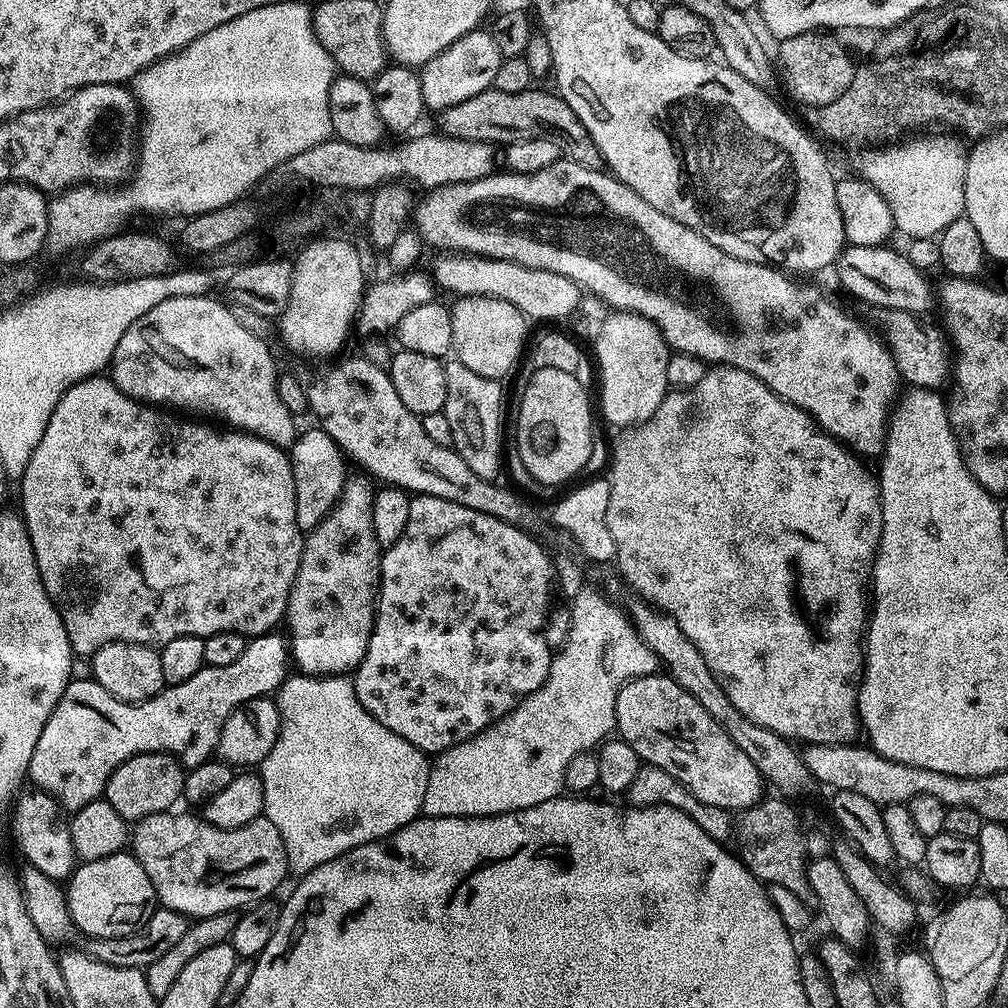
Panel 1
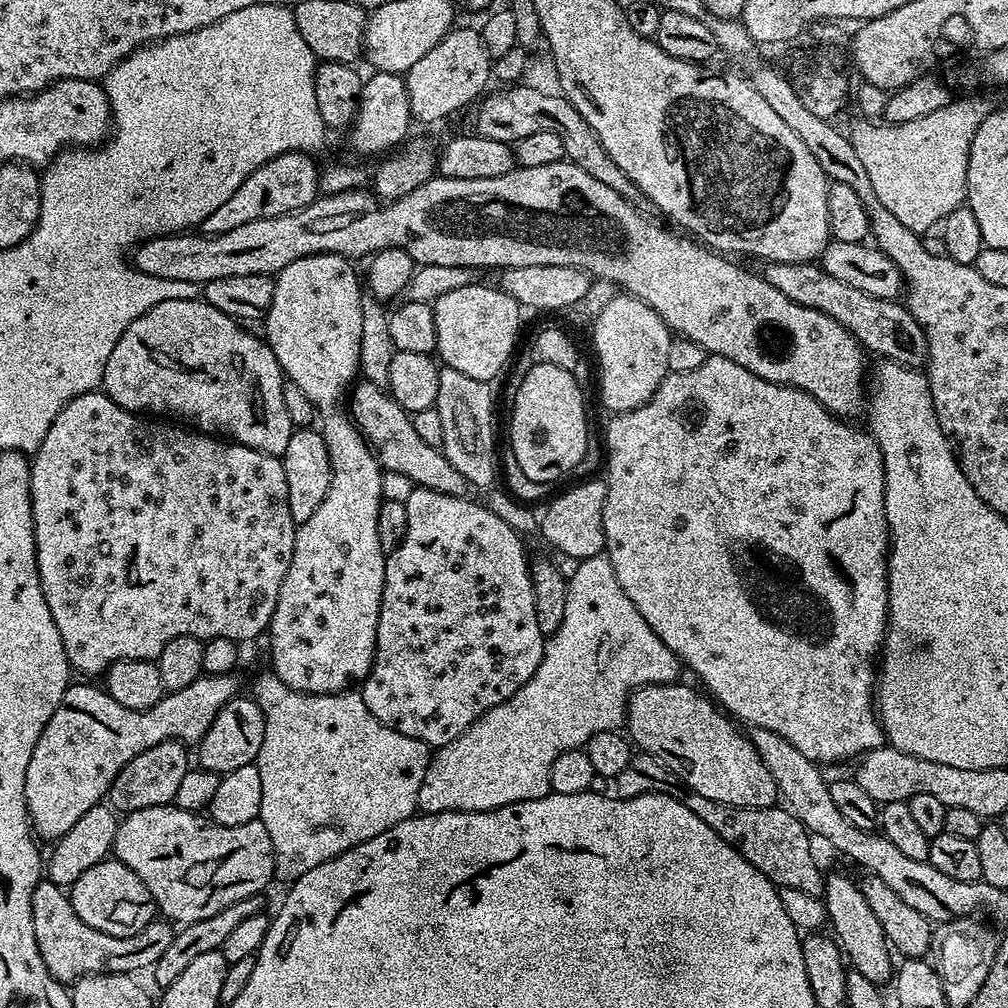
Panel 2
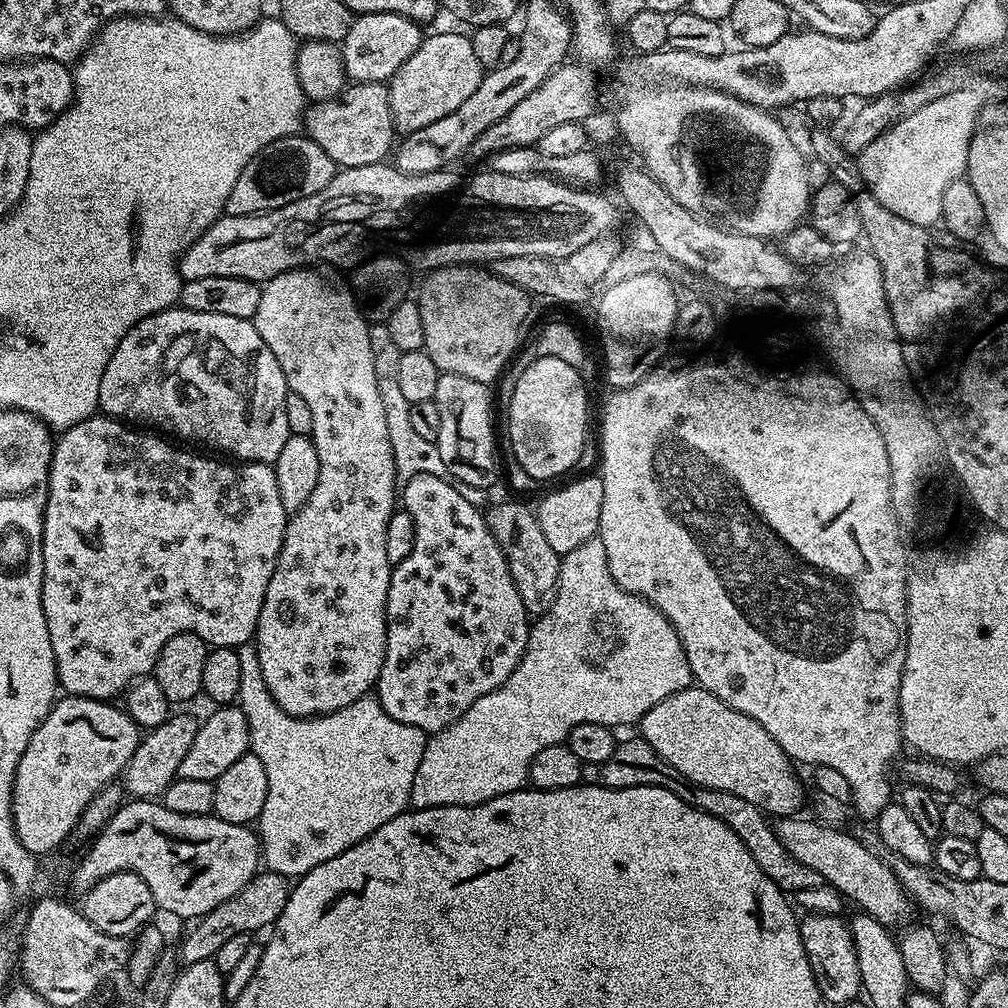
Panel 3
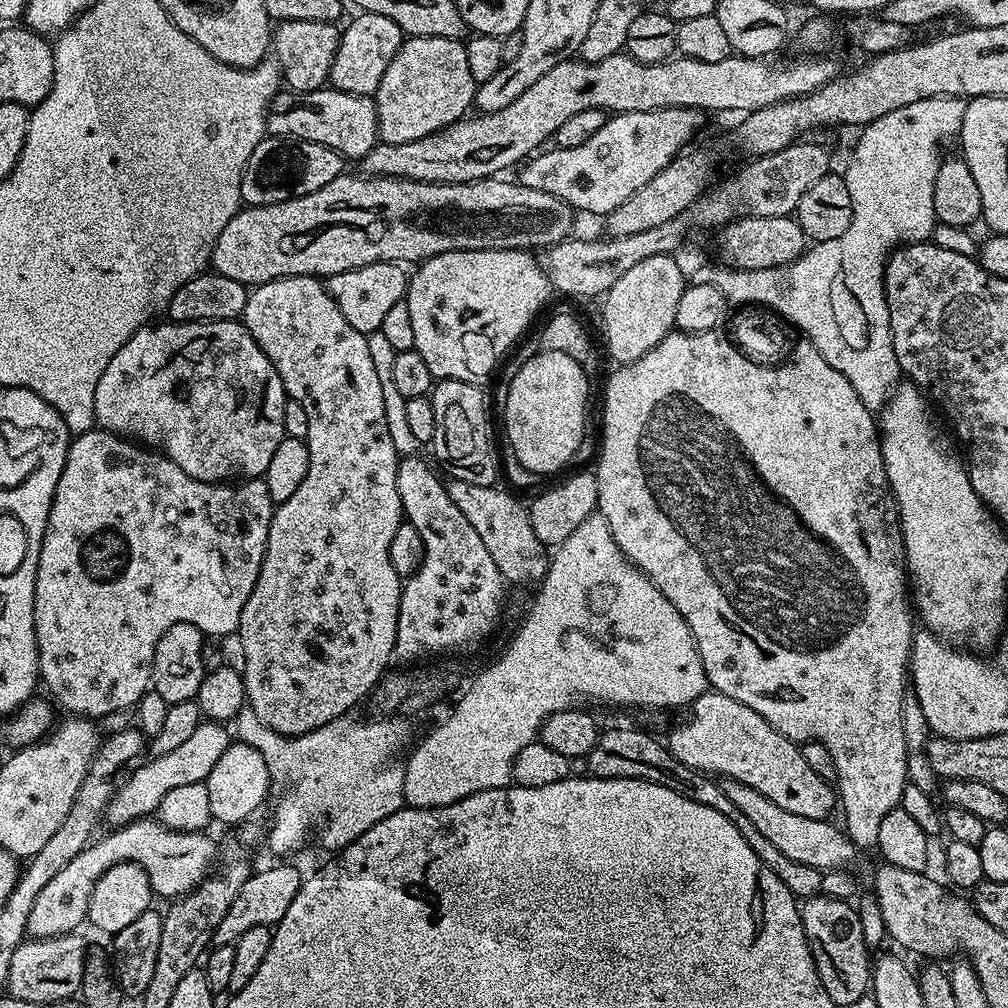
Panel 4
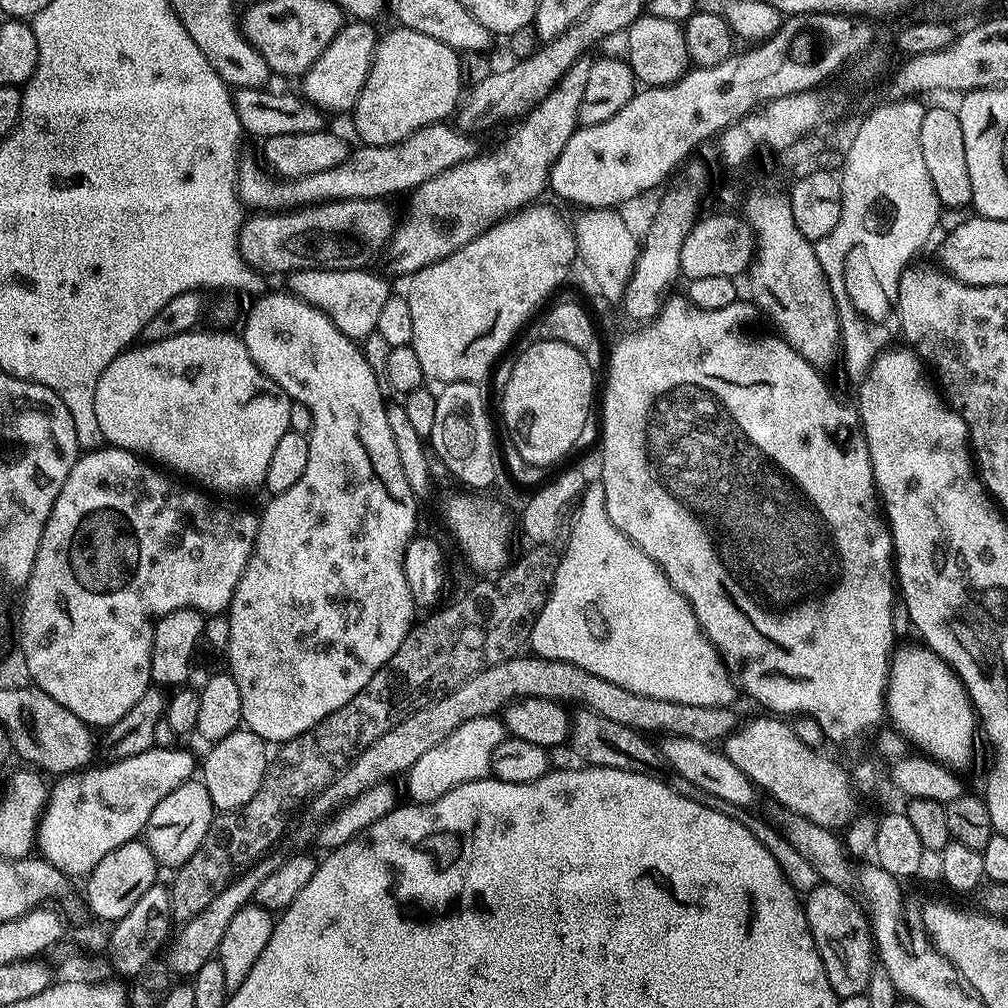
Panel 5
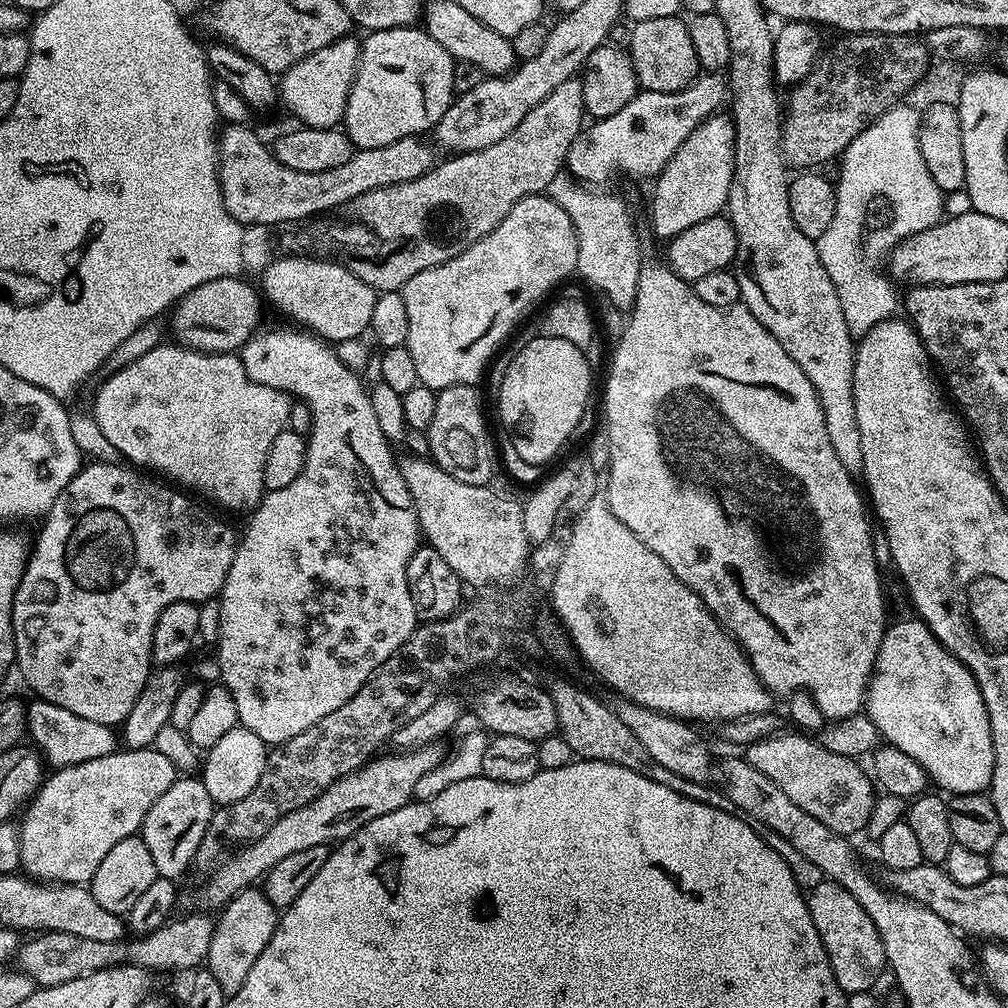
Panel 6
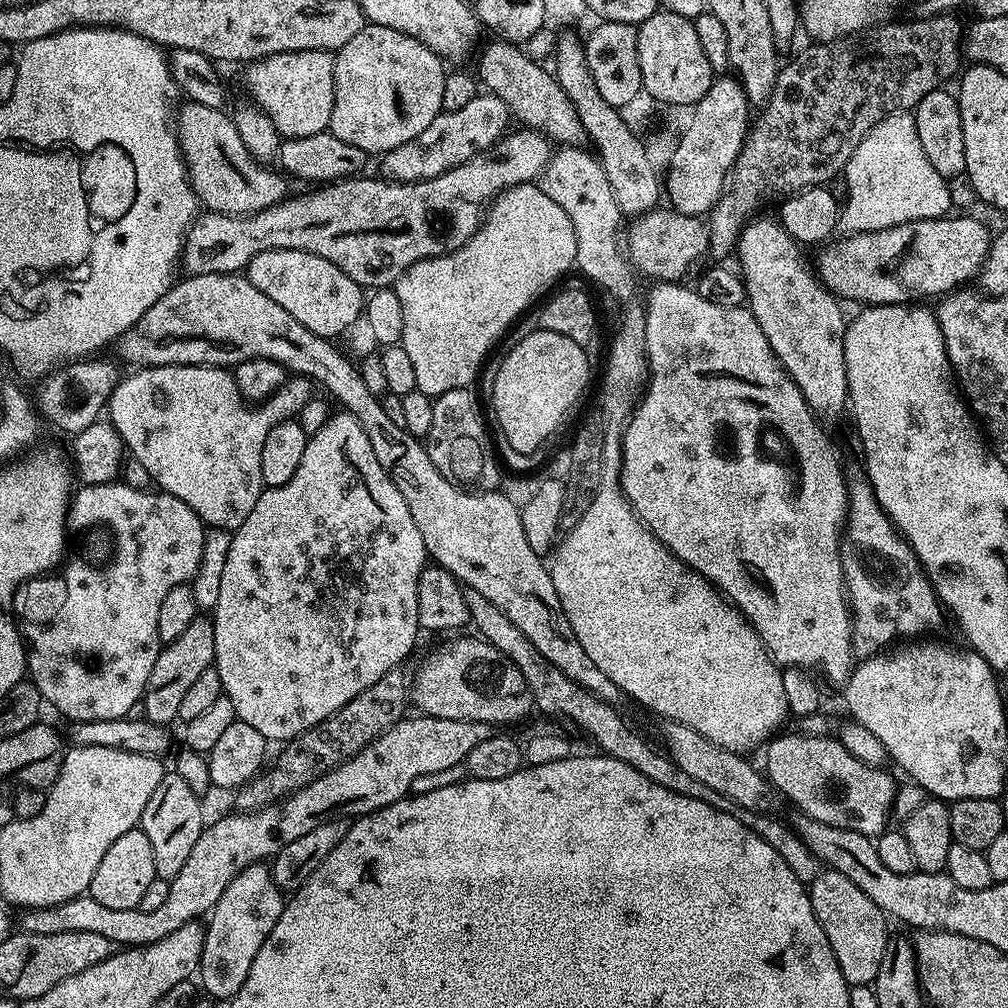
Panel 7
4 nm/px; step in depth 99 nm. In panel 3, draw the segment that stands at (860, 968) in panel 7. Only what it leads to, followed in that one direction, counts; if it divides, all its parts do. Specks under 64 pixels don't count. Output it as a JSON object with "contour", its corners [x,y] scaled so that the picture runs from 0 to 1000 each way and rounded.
{"contour":[[[799,908],[794,913],[794,930],[800,942],[800,950],[808,962],[812,982],[822,997],[835,998],[854,987],[851,966],[851,946],[847,946],[845,923],[840,912],[833,909]]]}

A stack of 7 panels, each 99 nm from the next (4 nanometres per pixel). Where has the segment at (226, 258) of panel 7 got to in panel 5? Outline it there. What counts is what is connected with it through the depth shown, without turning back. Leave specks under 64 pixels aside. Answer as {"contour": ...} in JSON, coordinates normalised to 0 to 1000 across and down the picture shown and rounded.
{"contour":[[[569,62],[569,65],[565,65],[565,69],[557,77],[551,89],[519,116],[520,124],[493,151],[485,156],[478,153],[462,159],[432,175],[427,181],[419,181],[419,185],[412,187],[407,194],[409,200],[405,219],[398,227],[397,225],[394,227],[387,240],[390,268],[402,270],[402,272],[417,270],[423,264],[450,252],[470,236],[479,234],[483,226],[490,225],[501,214],[507,214],[509,210],[514,210],[517,206],[531,203],[539,195],[536,193],[539,192],[540,187],[542,190],[545,186],[544,173],[548,170],[549,161],[554,157],[554,153],[558,153],[558,145],[565,141],[565,137],[571,132],[575,123],[575,102],[584,77],[583,63]]]}

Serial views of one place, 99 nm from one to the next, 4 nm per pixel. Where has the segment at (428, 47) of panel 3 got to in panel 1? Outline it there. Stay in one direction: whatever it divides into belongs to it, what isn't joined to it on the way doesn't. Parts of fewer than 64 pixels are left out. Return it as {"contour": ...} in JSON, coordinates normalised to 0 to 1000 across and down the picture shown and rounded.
{"contour":[[[473,30],[454,38],[454,42],[442,46],[416,68],[422,108],[430,107],[430,112],[436,113],[446,105],[454,105],[454,101],[462,101],[462,97],[470,97],[470,93],[478,93],[488,86],[497,59],[487,31]]]}

